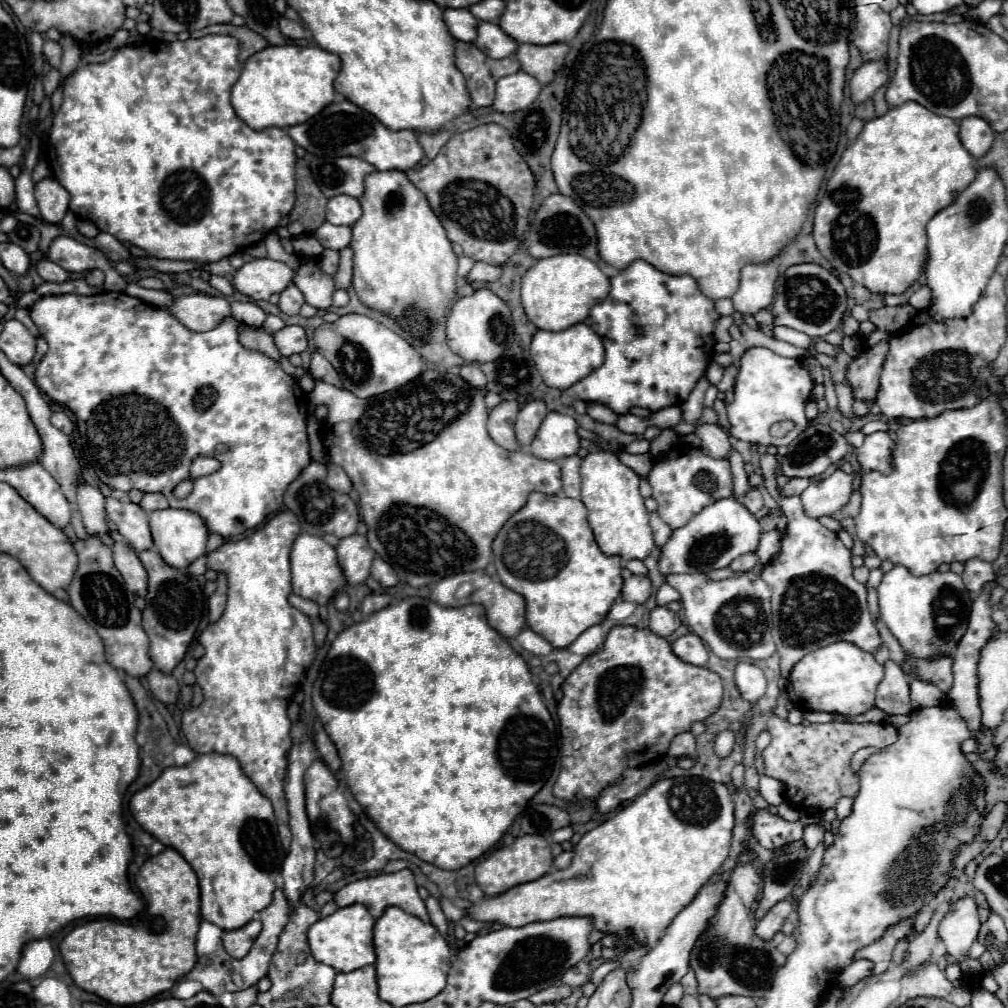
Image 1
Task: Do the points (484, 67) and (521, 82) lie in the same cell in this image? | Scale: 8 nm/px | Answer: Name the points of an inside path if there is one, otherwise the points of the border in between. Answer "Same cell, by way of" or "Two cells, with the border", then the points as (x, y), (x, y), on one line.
Two cells, with the border (490, 109), (495, 98), (495, 85), (497, 84), (497, 81), (500, 78), (503, 78), (504, 76), (515, 74), (516, 72), (519, 72), (521, 69)

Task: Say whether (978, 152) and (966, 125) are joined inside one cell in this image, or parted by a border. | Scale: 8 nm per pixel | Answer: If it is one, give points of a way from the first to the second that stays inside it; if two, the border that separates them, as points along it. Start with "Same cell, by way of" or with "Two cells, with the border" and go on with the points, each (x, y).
Same cell, by way of (973, 136)

